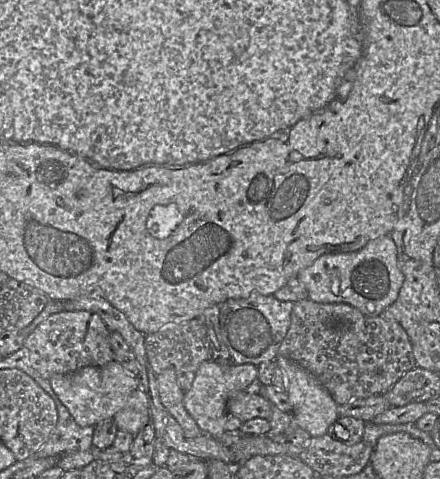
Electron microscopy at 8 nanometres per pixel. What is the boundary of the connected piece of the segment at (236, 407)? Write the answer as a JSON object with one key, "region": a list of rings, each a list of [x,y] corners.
{"region":[[[255,388],[231,393],[226,403],[227,412],[242,422],[253,418],[264,418],[269,421],[272,403],[257,393]]]}

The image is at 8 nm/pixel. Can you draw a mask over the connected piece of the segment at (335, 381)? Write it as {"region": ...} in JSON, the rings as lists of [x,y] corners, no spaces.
{"region":[[[309,298],[293,302],[291,323],[278,349],[286,357],[312,373],[338,405],[358,398],[387,393],[408,371],[415,368],[413,346],[404,328],[382,315],[367,316],[347,303],[319,303]]]}

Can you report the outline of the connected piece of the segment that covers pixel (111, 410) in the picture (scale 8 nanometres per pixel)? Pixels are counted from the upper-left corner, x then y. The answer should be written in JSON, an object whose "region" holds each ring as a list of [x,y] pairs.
{"region":[[[116,360],[101,366],[86,366],[74,372],[55,374],[49,381],[55,394],[81,427],[95,426],[103,420],[113,418],[131,393],[139,388],[138,377]]]}

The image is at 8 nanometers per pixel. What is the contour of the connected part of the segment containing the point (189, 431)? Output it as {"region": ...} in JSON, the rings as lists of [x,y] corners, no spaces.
{"region":[[[167,368],[157,375],[157,387],[162,405],[181,426],[186,437],[195,438],[202,431],[184,407],[185,392],[179,387],[176,372]]]}

